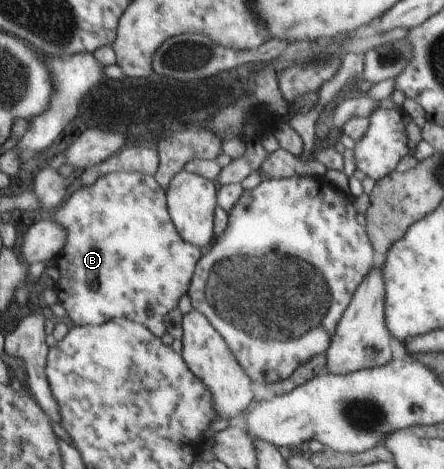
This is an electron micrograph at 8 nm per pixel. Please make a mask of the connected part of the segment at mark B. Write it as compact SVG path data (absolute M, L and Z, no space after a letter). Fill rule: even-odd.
M112 172L91 186L73 186L62 208L51 218L66 230L66 244L54 258L60 279L54 290L66 316L75 325L99 325L123 317L148 328L161 338L167 332L164 318L178 308L189 287L202 252L184 241L174 227L166 192L152 175L138 172Z

